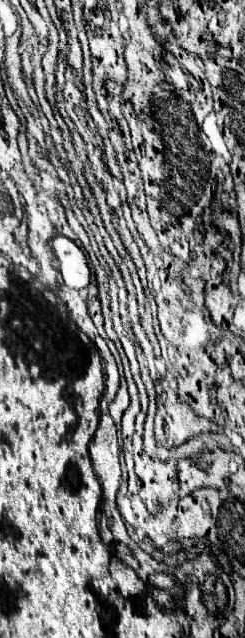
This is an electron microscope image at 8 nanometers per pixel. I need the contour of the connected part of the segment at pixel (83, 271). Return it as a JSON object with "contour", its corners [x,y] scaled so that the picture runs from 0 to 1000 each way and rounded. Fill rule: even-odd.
{"contour":[[[233,368],[208,375],[208,387],[241,406],[241,422],[273,450],[347,453],[371,440],[371,425],[339,390],[282,371]]]}

